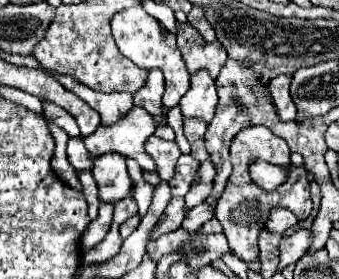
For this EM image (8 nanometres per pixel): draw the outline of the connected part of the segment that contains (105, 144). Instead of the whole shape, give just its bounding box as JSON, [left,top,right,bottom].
[83,107,155,171]

